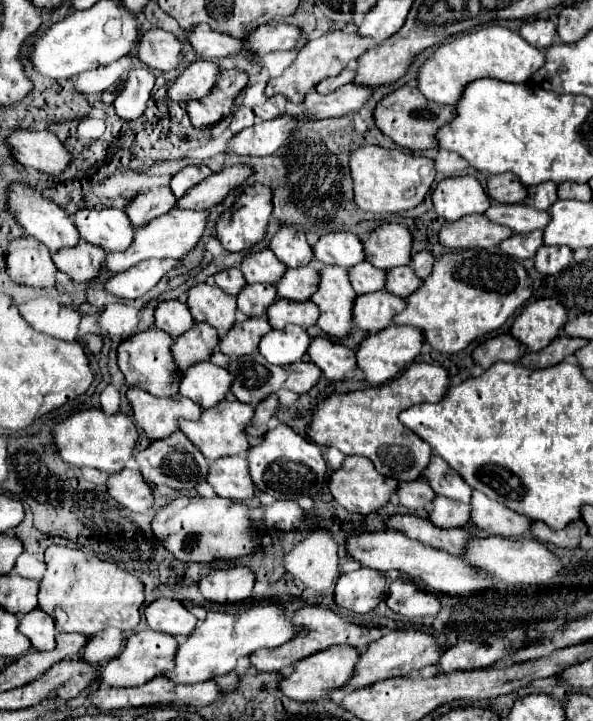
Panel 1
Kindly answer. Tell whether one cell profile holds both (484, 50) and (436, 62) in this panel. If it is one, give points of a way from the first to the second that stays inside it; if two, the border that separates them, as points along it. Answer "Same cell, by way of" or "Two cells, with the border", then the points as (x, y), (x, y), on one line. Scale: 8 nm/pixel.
Same cell, by way of (460, 62)

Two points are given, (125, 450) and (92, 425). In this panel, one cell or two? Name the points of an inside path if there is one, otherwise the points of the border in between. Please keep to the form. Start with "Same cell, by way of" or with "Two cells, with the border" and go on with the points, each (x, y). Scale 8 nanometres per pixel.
Same cell, by way of (124, 442)

